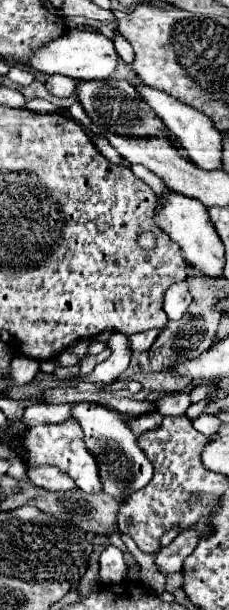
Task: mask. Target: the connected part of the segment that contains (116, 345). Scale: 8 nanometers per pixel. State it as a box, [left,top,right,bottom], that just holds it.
[82,332,130,384]

